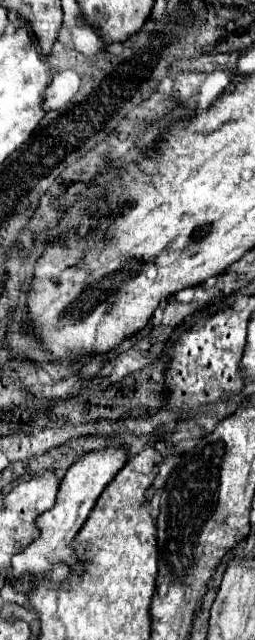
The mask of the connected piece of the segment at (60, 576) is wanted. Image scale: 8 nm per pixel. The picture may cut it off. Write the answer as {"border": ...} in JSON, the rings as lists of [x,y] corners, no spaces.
{"border":[[[63,563],[61,565],[55,565],[53,571],[51,571],[51,581],[55,581],[57,585],[63,583],[63,581],[67,581],[69,577],[71,577],[71,569],[67,565],[63,565]]]}

